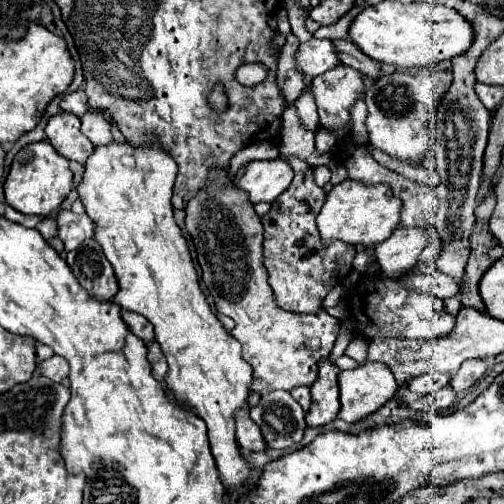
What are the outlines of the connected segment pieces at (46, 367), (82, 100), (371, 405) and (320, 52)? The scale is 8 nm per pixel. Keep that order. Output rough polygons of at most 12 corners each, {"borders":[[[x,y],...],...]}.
{"borders":[[[64,357],[42,361],[42,375],[62,381],[70,369]],[[82,89],[64,95],[62,111],[78,117],[88,111],[88,97]],[[380,361],[340,371],[340,417],[348,423],[396,395]],[[334,41],[300,45],[298,69],[310,77],[342,65]]]}

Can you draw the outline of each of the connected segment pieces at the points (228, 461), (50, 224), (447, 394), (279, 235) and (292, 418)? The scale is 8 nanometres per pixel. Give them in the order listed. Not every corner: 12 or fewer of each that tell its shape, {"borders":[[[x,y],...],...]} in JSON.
{"borders":[[[162,143],[96,145],[76,191],[206,423],[226,491],[252,369],[200,289]],[[42,219],[36,229],[44,239],[56,235],[56,219]],[[450,385],[434,393],[428,411],[442,411],[456,401]],[[288,157],[290,187],[262,217],[278,307],[316,313],[356,249],[322,241],[326,195]],[[288,391],[264,395],[250,409],[272,449],[298,443],[302,407]]]}

